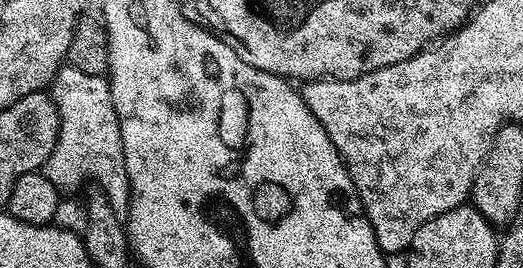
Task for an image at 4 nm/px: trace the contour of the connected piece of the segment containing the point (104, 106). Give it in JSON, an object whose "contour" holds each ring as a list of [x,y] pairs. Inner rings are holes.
{"contour":[[[64,64],[55,73],[49,93],[59,113],[59,138],[55,151],[47,158],[45,173],[60,191],[75,190],[86,182],[96,182],[106,201],[120,216],[126,215],[131,200],[131,185],[125,168],[119,117],[113,104],[110,81],[102,74],[81,72]]]}

